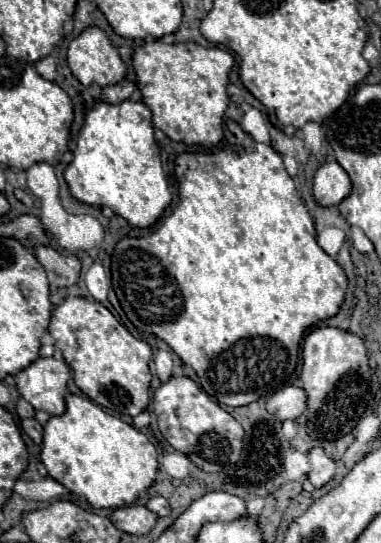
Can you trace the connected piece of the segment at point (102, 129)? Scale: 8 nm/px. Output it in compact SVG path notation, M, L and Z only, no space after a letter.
M97 101L93 109L85 115L85 125L79 131L77 139L77 155L73 153L73 161L67 165L63 173L69 193L87 205L93 207L109 207L119 217L129 221L133 227L151 227L165 211L165 207L171 203L171 193L161 169L159 161L159 147L153 137L153 125L151 125L151 111L143 103L123 101L121 105L109 105Z

